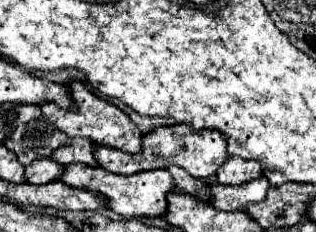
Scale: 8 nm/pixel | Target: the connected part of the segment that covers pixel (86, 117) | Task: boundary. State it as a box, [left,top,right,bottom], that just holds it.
[41,79,143,153]

